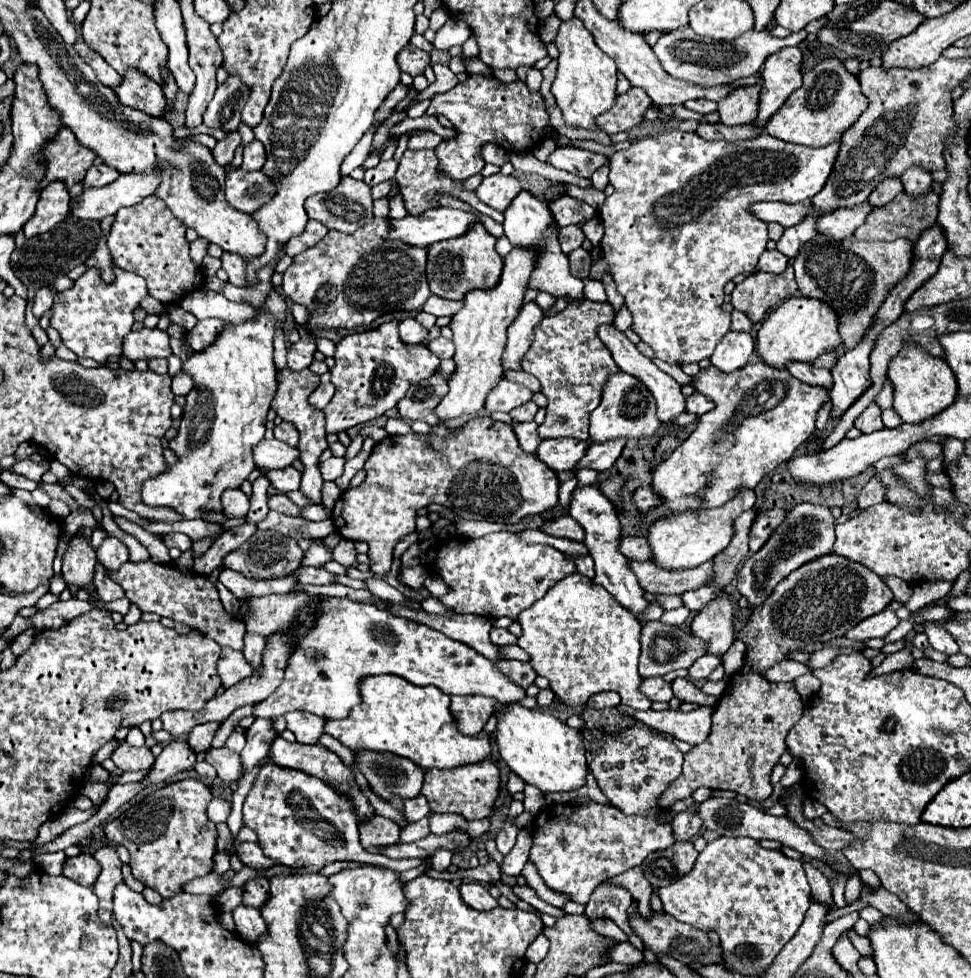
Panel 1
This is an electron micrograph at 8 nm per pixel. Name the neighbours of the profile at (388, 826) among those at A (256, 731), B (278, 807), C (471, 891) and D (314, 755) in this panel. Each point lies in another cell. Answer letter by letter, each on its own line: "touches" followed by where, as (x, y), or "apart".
A: apart
B: touches (359, 834)
C: apart
D: touches (365, 818)

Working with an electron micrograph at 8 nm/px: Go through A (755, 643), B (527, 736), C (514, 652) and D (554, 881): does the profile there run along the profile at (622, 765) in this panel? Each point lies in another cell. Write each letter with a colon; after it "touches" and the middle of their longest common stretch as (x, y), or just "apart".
A: touches (671, 782)
B: touches (584, 748)
C: apart
D: touches (633, 814)

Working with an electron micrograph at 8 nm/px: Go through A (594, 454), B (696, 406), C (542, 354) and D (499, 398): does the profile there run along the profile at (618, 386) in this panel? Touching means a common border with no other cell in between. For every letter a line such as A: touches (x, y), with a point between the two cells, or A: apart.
A: touches (608, 440)
B: apart
C: touches (599, 404)
D: apart

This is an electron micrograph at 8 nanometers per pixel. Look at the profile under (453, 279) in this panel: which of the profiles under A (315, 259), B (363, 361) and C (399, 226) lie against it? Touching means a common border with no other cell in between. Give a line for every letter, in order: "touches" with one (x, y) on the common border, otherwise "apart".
A: touches (425, 272)
B: apart
C: touches (455, 236)

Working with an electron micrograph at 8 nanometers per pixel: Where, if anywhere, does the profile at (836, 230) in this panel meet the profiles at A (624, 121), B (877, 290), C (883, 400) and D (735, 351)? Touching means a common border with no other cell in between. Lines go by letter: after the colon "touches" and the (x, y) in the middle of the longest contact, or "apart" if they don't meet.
A: apart
B: touches (832, 239)
C: apart
D: apart

